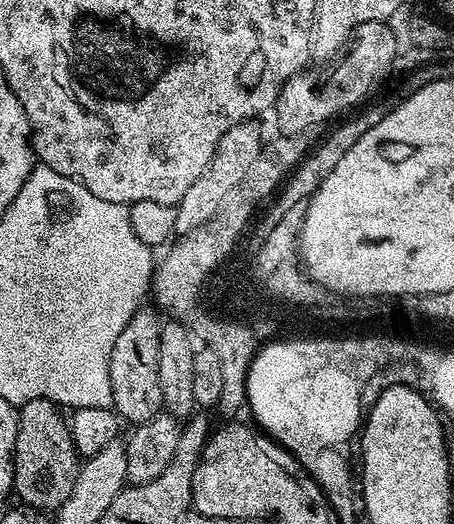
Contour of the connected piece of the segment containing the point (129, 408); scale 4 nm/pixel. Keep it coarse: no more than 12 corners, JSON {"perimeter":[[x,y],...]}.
{"perimeter":[[143,307],[109,359],[113,408],[132,426],[165,409],[161,317]]}

